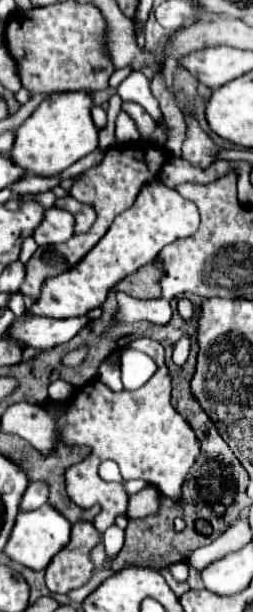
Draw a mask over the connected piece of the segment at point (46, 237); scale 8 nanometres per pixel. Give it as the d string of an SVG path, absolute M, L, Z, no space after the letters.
M49 208L45 212L43 222L35 230L33 240L39 246L49 246L49 244L65 242L71 236L73 236L73 216L69 212L63 212L63 210L57 210L57 208Z

